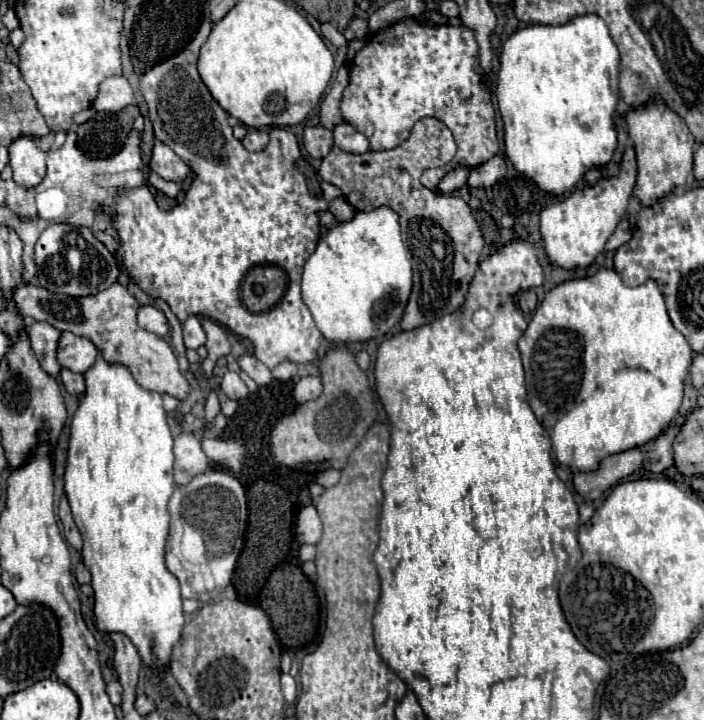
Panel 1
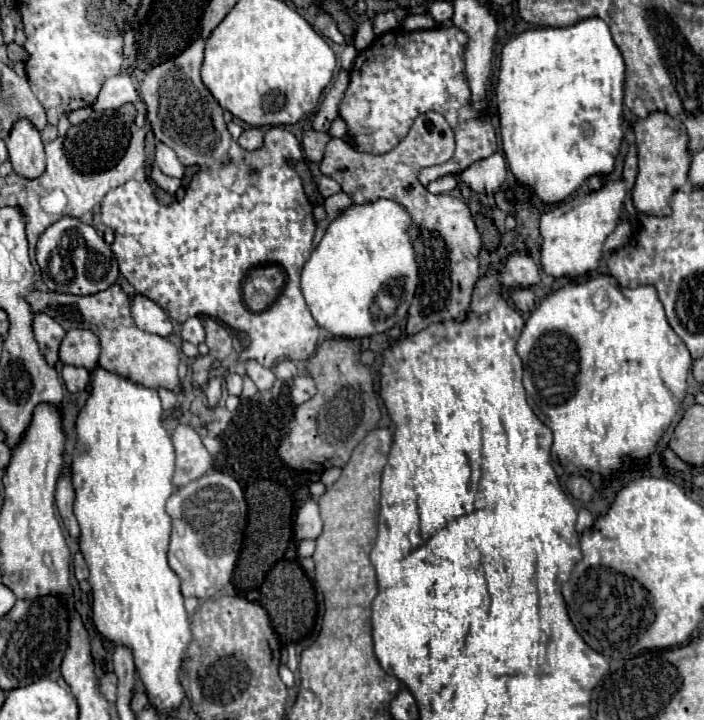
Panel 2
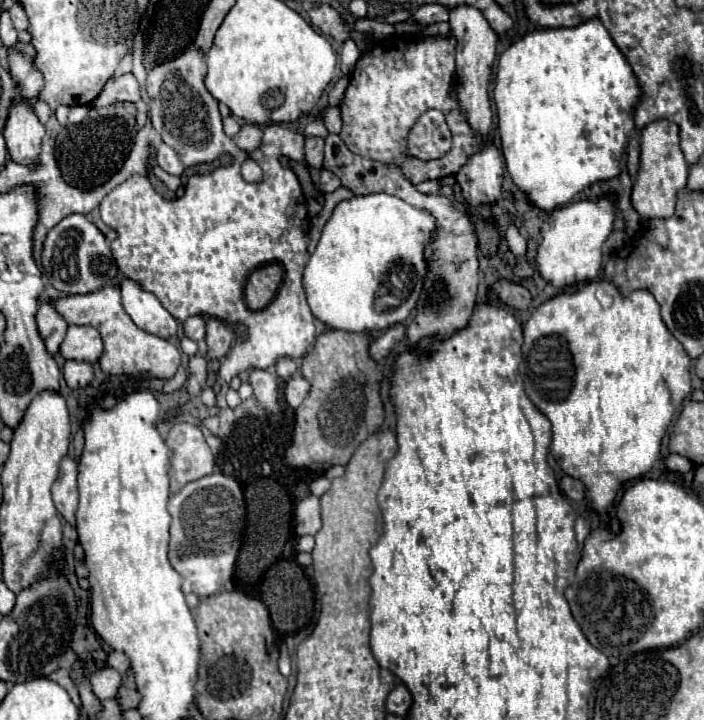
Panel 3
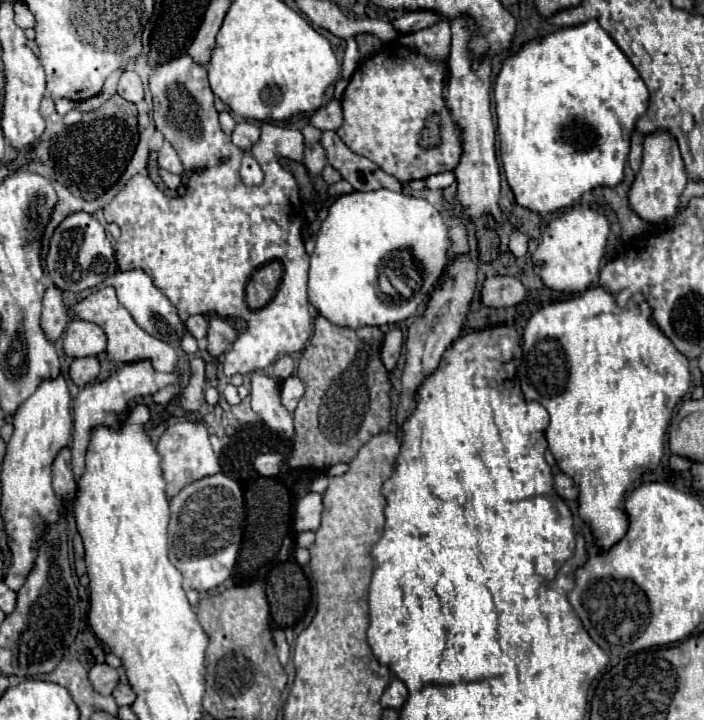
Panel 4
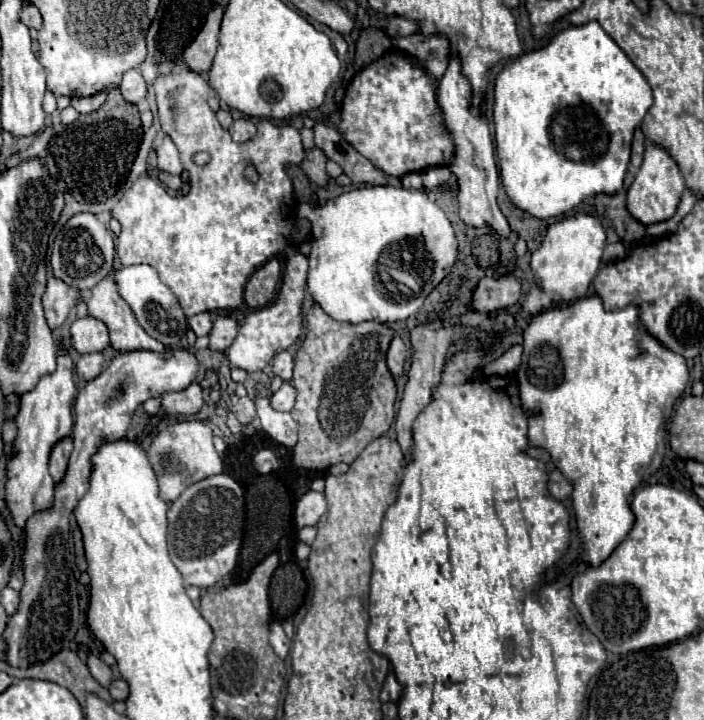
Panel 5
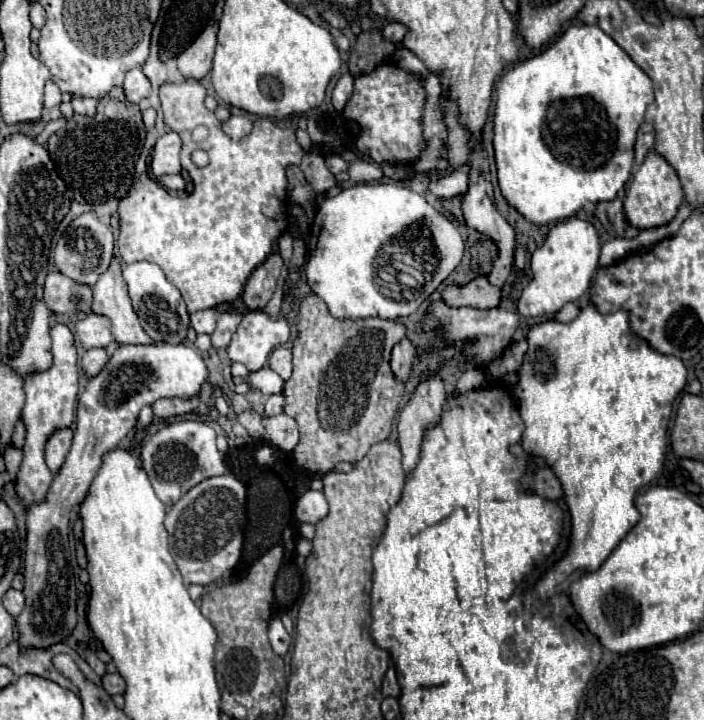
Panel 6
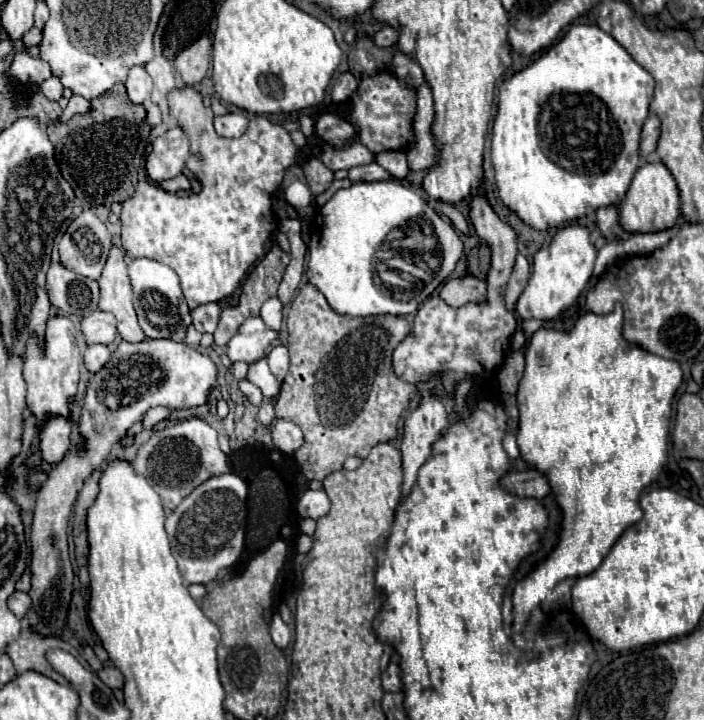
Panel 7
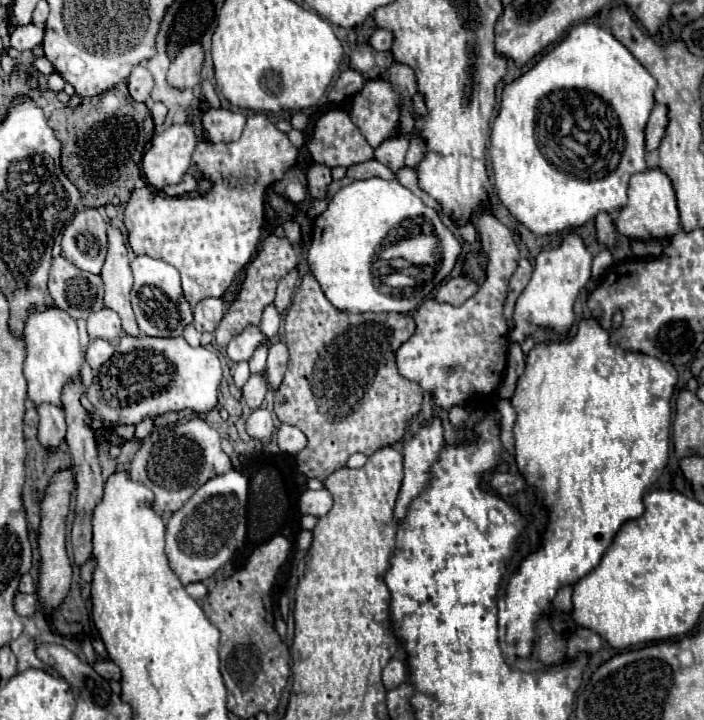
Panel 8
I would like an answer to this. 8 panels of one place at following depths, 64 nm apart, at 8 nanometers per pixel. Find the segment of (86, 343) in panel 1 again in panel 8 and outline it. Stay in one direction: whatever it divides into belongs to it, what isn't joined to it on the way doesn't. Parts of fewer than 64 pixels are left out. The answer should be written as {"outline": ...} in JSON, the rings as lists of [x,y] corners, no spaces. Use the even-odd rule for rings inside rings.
{"outline":[[[102,308],[98,312],[94,312],[92,316],[88,316],[86,320],[86,328],[88,328],[88,336],[90,340],[96,338],[104,338],[104,340],[116,340],[122,334],[120,328],[120,318],[114,310],[110,308]]]}

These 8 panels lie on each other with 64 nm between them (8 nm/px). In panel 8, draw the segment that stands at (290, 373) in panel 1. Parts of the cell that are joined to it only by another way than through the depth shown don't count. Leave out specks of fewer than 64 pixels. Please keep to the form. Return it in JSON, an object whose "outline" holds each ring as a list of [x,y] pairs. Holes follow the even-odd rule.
{"outline":[[[274,342],[268,350],[268,366],[266,366],[266,374],[272,390],[278,390],[286,372],[286,364],[288,364],[288,348],[282,342]]]}

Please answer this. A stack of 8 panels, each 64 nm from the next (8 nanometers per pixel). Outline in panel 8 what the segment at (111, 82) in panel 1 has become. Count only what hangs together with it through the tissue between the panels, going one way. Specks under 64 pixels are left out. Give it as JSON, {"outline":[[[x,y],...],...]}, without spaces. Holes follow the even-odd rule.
{"outline":[[[136,66],[128,76],[128,90],[136,102],[146,102],[154,88],[154,78],[144,66]]]}

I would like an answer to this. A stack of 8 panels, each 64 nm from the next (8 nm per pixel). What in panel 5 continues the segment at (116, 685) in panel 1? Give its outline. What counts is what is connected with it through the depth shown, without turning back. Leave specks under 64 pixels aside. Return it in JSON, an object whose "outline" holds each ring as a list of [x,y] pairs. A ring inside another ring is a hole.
{"outline":[[[90,656],[90,658],[88,658],[88,668],[90,668],[90,674],[98,680],[98,684],[100,684],[102,688],[108,688],[108,686],[112,684],[114,672],[112,672],[110,666],[106,666],[100,658]]]}

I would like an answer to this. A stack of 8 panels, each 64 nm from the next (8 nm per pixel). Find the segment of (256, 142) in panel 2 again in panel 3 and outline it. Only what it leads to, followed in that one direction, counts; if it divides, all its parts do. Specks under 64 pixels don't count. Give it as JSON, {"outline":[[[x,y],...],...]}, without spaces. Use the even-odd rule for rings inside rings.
{"outline":[[[244,124],[242,130],[238,132],[238,136],[234,138],[234,142],[236,142],[238,148],[242,148],[246,152],[252,152],[262,142],[262,128],[256,126],[256,124]]]}

